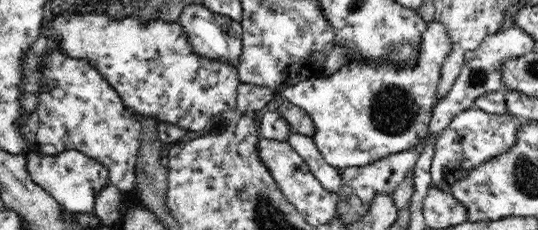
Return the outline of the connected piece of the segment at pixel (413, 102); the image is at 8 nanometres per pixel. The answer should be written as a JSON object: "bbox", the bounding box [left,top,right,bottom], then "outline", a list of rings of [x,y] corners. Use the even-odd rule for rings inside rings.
{"bbox":[281,19,453,170],"outline":[[[434,19],[428,22],[418,50],[417,62],[413,66],[398,65],[389,59],[350,59],[339,72],[333,76],[312,78],[293,84],[281,90],[283,100],[289,100],[295,106],[309,112],[315,124],[315,134],[312,139],[317,150],[329,166],[338,170],[346,167],[363,167],[365,164],[375,163],[392,154],[411,150],[425,137],[430,111],[434,107],[439,81],[441,81],[442,63],[453,51],[453,40],[441,22]]]}

